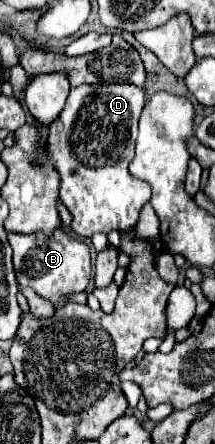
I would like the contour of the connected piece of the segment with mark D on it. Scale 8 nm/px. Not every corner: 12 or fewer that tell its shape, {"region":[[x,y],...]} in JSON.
{"region":[[70,90],[44,148],[82,240],[130,230],[144,90]]}

